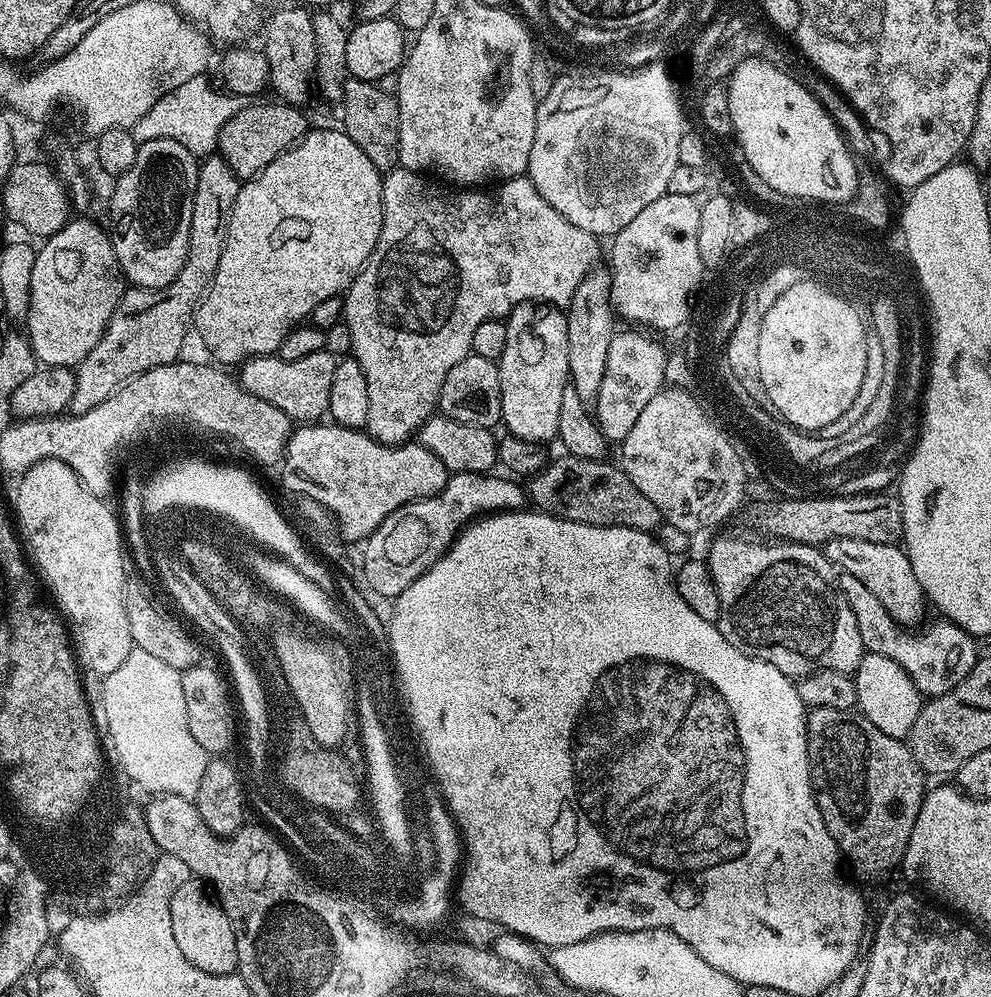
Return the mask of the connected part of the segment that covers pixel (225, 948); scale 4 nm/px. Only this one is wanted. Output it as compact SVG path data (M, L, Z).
M189 882L178 886L174 898L170 902L170 926L174 926L174 942L178 942L178 950L198 970L206 970L215 976L230 976L237 971L236 966L236 939L230 918L220 908L219 903L207 891L199 888L201 885Z

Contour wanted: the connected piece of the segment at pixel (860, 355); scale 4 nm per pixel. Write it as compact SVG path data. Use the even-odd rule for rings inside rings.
M811 279L798 282L797 285L790 286L768 310L760 322L760 333L758 334L758 374L760 375L760 382L763 388L763 395L768 396L768 400L777 408L775 411L793 428L803 430L805 433L819 433L826 426L830 426L832 422L845 414L846 410L854 402L855 396L858 394L859 387L862 386L863 376L867 372L870 365L868 359L868 336L864 333L864 326L866 330L866 320L863 316L860 317L856 313L857 305L851 299L839 296L836 292L831 292L828 288L823 288L823 283L813 282Z

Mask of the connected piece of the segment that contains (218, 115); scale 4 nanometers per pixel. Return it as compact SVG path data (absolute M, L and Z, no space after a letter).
M199 76L184 82L170 94L163 95L138 120L130 131L137 143L156 140L174 140L186 146L195 156L206 156L215 151L222 126L236 113L248 107L252 100L248 96L235 96L232 93L213 88Z

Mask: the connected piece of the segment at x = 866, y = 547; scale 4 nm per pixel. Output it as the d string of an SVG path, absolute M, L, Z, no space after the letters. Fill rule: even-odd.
M838 538L829 540L822 551L832 565L840 572L854 574L878 602L894 618L894 622L905 629L912 630L924 616L926 597L918 578L914 574L914 566L910 566L910 558L899 543L879 544L878 542L862 542L858 538Z

